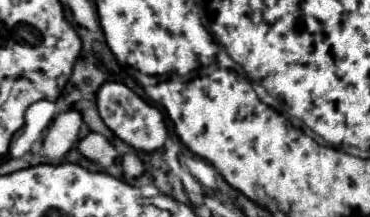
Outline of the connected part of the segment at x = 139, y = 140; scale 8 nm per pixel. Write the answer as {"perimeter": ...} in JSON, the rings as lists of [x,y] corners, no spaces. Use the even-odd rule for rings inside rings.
{"perimeter":[[[103,82],[97,90],[97,108],[103,118],[103,122],[115,132],[117,138],[127,142],[129,146],[143,150],[143,152],[155,152],[161,148],[167,140],[167,128],[163,122],[163,114],[143,102],[133,90],[129,90],[125,84],[119,82]]]}

